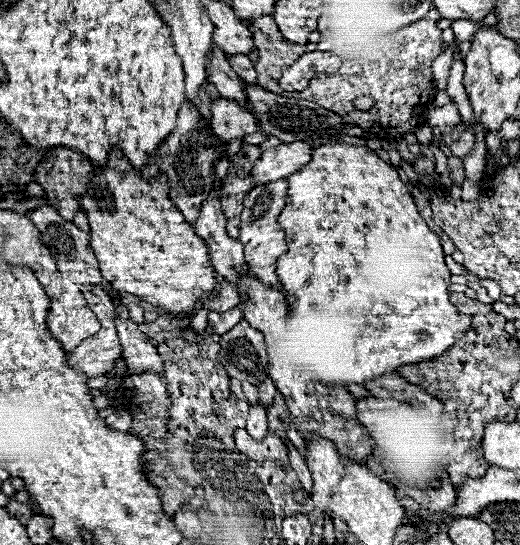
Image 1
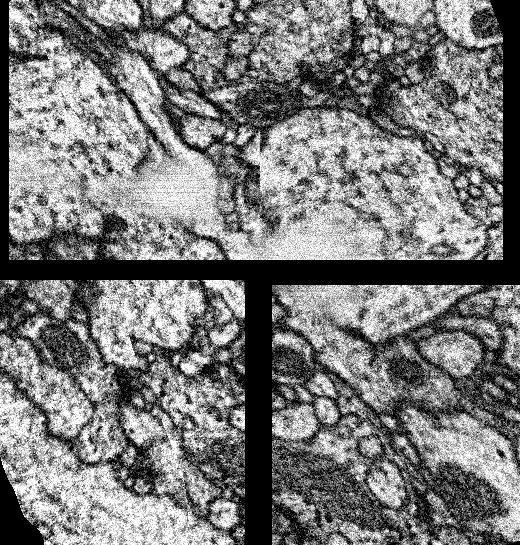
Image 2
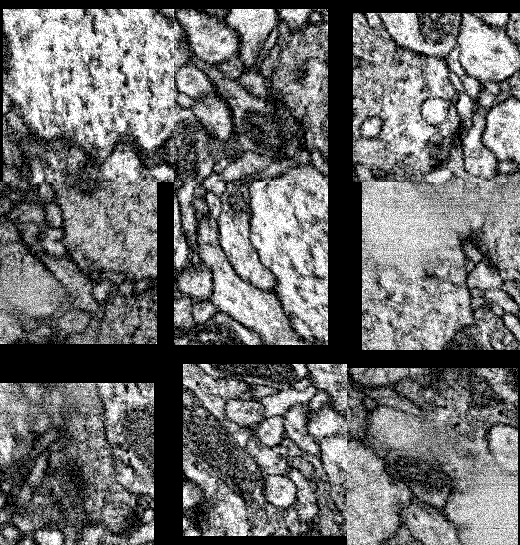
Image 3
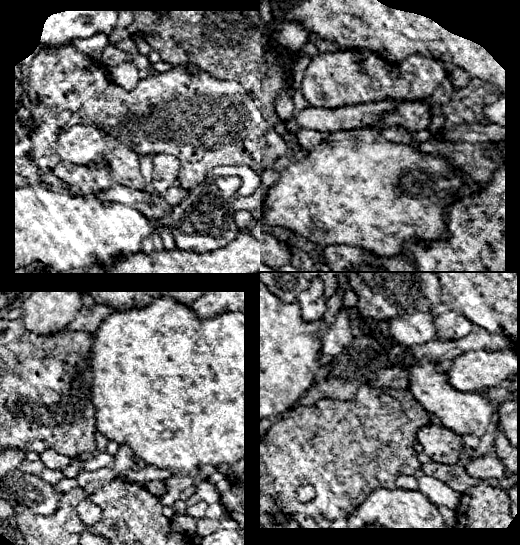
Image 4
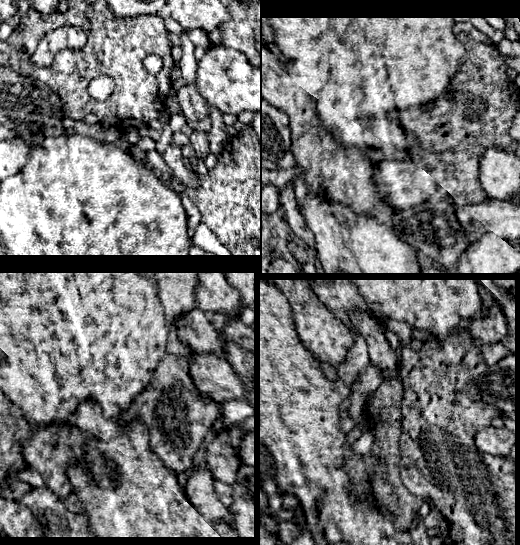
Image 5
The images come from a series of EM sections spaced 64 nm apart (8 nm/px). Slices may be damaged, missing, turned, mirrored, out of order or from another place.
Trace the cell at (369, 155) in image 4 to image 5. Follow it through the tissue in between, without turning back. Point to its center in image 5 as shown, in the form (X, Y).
(150, 517)

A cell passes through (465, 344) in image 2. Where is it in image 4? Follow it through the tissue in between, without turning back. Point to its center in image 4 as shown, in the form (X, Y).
(49, 308)

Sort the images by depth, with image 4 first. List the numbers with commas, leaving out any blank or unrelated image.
4, 3, 5, 1, 2

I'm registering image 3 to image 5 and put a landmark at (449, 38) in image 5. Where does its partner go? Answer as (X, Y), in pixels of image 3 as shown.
(468, 312)

